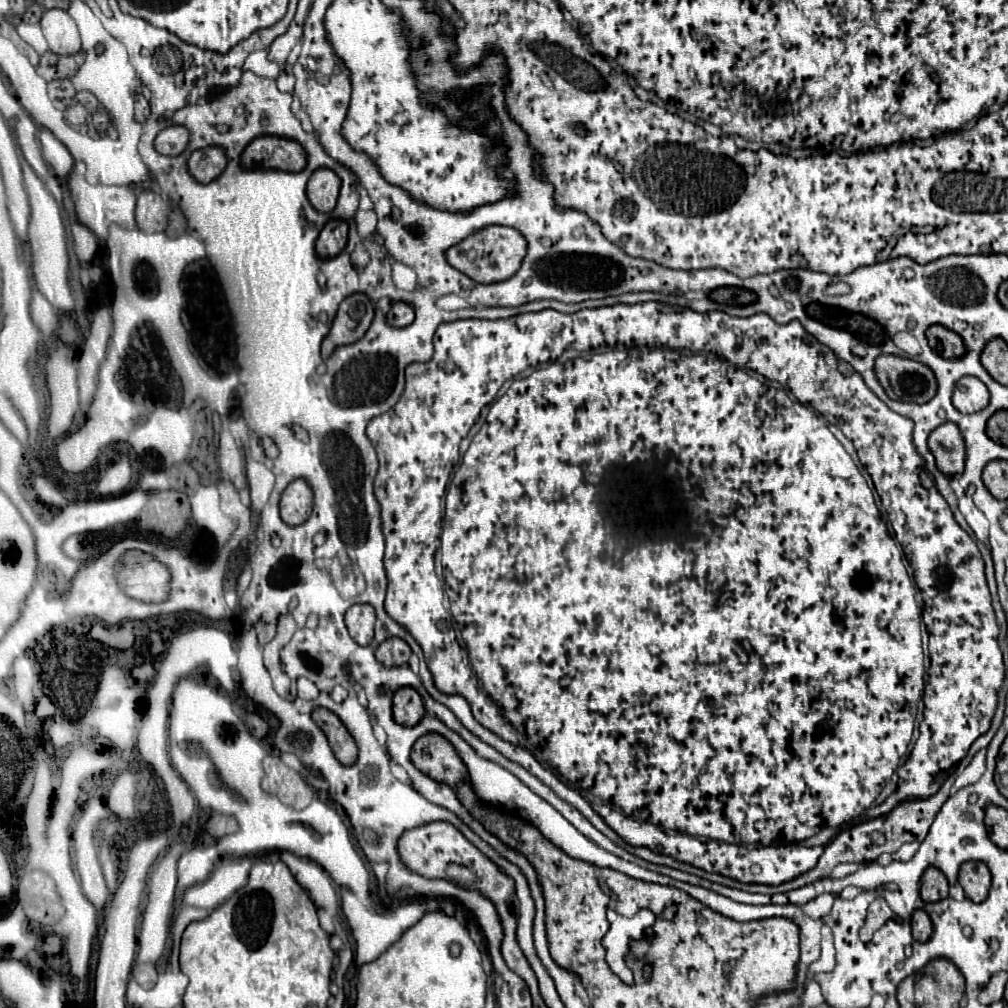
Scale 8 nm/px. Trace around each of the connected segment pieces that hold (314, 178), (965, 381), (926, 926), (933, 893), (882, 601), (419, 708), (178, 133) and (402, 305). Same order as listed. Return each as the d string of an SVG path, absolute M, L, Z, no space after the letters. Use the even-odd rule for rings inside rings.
M318 168L308 180L308 200L318 212L332 212L340 194L340 178L330 168Z
M964 376L962 380L956 382L954 394L952 394L952 404L956 410L962 414L972 414L988 406L990 394L988 388L974 376Z
M914 910L912 914L912 936L920 942L926 942L932 934L932 922L924 910Z
M928 866L924 870L920 880L920 896L924 902L938 902L942 898L948 898L948 880L938 868Z
M642 302L642 304L632 304L632 306L626 306L626 304L616 304L616 306L608 306L608 308L584 308L584 310L580 310L580 312L576 312L576 314L562 314L562 312L556 312L556 310L542 310L542 312L528 312L528 314L520 314L520 316L514 316L514 318L506 318L506 320L456 320L456 322L448 322L448 324L440 324L440 326L438 326L438 330L436 330L436 334L434 334L434 346L436 346L436 352L434 352L434 356L432 356L432 360L428 360L428 362L424 362L424 364L410 364L410 366L408 366L408 368L406 368L406 390L404 390L404 394L402 394L402 396L400 396L400 400L398 400L398 402L396 402L396 406L394 406L394 408L390 408L390 410L388 410L388 412L384 412L384 414L380 414L380 416L376 416L376 418L372 418L372 420L370 420L370 424L368 424L368 430L366 430L366 434L368 434L368 438L370 438L370 442L372 442L372 446L374 446L374 448L376 448L376 454L378 454L378 460L380 460L380 468L378 468L378 474L376 474L376 480L374 480L374 494L376 494L376 498L378 498L378 502L380 502L380 508L382 508L382 530L384 530L384 538L386 538L386 554L384 554L384 568L386 568L386 574L388 574L388 594L386 594L386 604L384 604L384 606L386 606L386 612L388 612L388 614L390 614L390 616L392 616L392 618L394 618L394 620L396 620L396 622L400 622L400 624L402 624L402 626L406 626L406 628L408 628L408 632L410 632L410 634L412 634L412 636L414 636L414 638L416 638L416 642L418 642L418 644L420 644L420 646L422 646L422 650L424 650L424 658L426 658L426 664L428 664L428 668L430 668L430 672L432 672L432 678L434 678L434 684L436 684L436 688L438 688L438 690L440 690L440 692L444 692L444 694L460 694L460 696L464 696L464 698L466 698L466 700L468 700L468 704L470 704L470 708L472 708L472 714L474 714L474 718L476 718L476 720L478 720L478 722L480 722L480 724L482 724L482 726L486 726L486 728L488 728L488 730L492 730L492 732L494 732L494 734L496 734L496 736L500 736L500 738L504 738L504 740L506 740L506 728L508 728L508 724L512 724L512 726L514 726L514 728L516 728L516 730L518 730L518 732L520 732L520 734L522 734L522 736L526 736L526 738L528 738L528 742L530 742L530 744L532 744L532 746L536 746L536 748L538 748L538 750L540 750L540 752L542 752L542 758L544 758L544 762L546 762L546 764L548 764L548 766L550 766L550 768L552 768L552 770L556 770L556 772L558 772L558 774L562 774L562 776L564 776L564 778L568 778L568 780L570 780L570 782L574 782L574 784L578 784L578 786L580 786L580 788L582 788L582 790L586 790L586 792L582 792L582 794L584 794L584 796L586 796L586 800L588 800L588 802L590 802L590 806L592 806L592 808L594 808L594 810L596 810L596 812L598 812L598 814L600 814L600 816L602 816L602 818L604 818L604 820L606 820L606 824L608 824L608 826L610 826L610 828L612 828L612 830L614 830L614 832L616 832L616 834L618 834L618 836L620 836L620 838L624 838L624 840L626 840L626 842L628 842L628 844L632 844L632 846L646 846L646 848L650 848L650 850L652 850L652 852L658 852L658 850L660 850L660 852L662 852L662 854L666 854L666 856L672 856L672 858L676 858L676 860L680 860L680 862L686 862L686 864L692 864L692 866L698 866L698 868L702 868L702 870L706 870L706 872L716 872L716 874L722 874L722 876L728 876L728 878L734 878L734 880L738 880L738 882L754 882L754 884L770 884L770 886L776 886L776 884L782 884L782 882L788 882L788 880L794 880L794 878L796 878L796 876L800 876L800 874L804 874L804 872L808 872L808 870L812 870L812 868L814 868L814 866L816 866L816 862L818 862L818 858L820 858L820 854L822 854L822 850L824 850L824 848L822 848L822 846L804 846L804 844L802 844L802 840L806 840L806 838L812 838L812 836L814 836L814 834L816 834L816 832L818 832L818 830L820 830L820 828L824 828L824 826L830 826L830 828L838 828L838 826L842 826L842 824L846 824L846 822L850 822L850 820L852 820L852 818L856 818L856 816L860 816L860 814L862 814L862 812L864 812L864 810L868 810L868 808L870 808L870 806L872 806L872 802L874 802L874 800L876 800L876 796L878 796L878 794L880 794L880 790L882 790L882 788L884 788L884 784L886 784L886 782L888 782L888 780L890 780L890 776L892 776L892 774L894 774L894 770L896 770L896 768L898 768L898 762L900 762L900 758L902 758L902 756L904 756L904 752L906 752L906 748L908 748L908 744L910 744L910 738L912 738L912 730L914 730L914 718L916 718L916 706L918 706L918 698L920 698L920 696L922 696L922 688L924 688L924 654L922 654L922 642L920 642L920 608L918 608L918 604L916 604L916 600L914 600L914 588L912 588L912 582L910 582L910 578L908 578L908 572L906 572L906 568L904 568L904 564L902 564L902 554L900 554L900 550L898 550L898 546L896 546L896 545L900 545L900 546L902 546L902 550L904 550L904 554L906 554L906 558L908 558L908 562L910 562L910 566L912 566L912 568L914 568L914 576L916 576L916 584L918 584L918 588L920 588L920 592L922 592L922 620L924 620L924 624L926 624L926 630L928 630L928 634L930 634L930 644L928 644L928 650L930 650L930 652L928 652L928 656L930 656L930 670L928 670L928 678L926 678L926 682L928 682L928 684L926 684L926 700L924 700L924 706L926 706L926 708L924 708L924 718L922 718L922 722L920 722L920 736L918 736L918 740L916 740L916 744L914 744L914 748L912 748L912 752L910 752L910 756L908 756L908 760L906 760L906 762L904 762L904 766L902 766L902 768L898 768L898 776L900 776L900 786L898 786L898 790L896 790L896 792L894 792L894 794L892 794L892 796L890 796L890 798L888 798L888 800L886 800L886 801L885 801L885 802L884 802L884 804L880 804L880 806L872 806L872 808L870 808L870 810L868 810L868 818L876 818L876 816L882 816L882 814L888 814L888 812L890 812L890 810L892 810L892 808L894 808L894 806L896 806L896 804L898 804L898 802L902 802L902 800L906 800L906 798L928 798L928 796L932 796L932 794L936 794L936 792L938 792L938 788L940 788L940 786L942 786L942 784L944 784L944 780L946 780L946 776L948 776L948 774L950 774L950 770L954 770L954 768L956 768L956 766L958 766L958 762L960 762L960 760L962 760L962 758L964 758L964 756L966 756L966 752L968 752L968 748L970 748L970 746L972 746L972 742L974 742L974 740L976 740L976 738L978 738L978 736L982 736L982 734L984 734L984 732L988 732L988 728L990 728L990 720L992 720L992 716L994 716L994 710L996 710L996 704L998 704L998 690L1000 690L1000 686L1002 686L1002 680L1004 680L1004 664L1002 664L1002 652L1001 652L1001 650L1000 650L1000 648L998 648L998 624L996 624L996 616L994 616L994 610L992 610L992 604L990 604L990 592L988 592L988 586L986 586L986 578L984 578L984 560L982 560L982 556L980 556L980 550L978 550L978 546L976 546L976 542L974 542L974 540L972 540L972 538L970 538L970 534L968 534L968 532L966 532L966 530L962 530L962 528L960 528L960 524L958 524L958 522L956 522L956 520L954 520L954 514L952 514L952 512L950 512L950 508L948 508L948 504L946 504L946 500L944 500L944 498L942 498L942 496L940 496L940 492L938 492L938 490L936 490L936 488L934 488L934 486L932 486L932 488L924 488L924 486L922 486L922 482L920 482L920 472L922 472L922 468L924 468L924 460L922 460L922 456L920 456L920 454L918 454L918 452L916 452L916 448L914 448L914 444L912 444L912 426L914 426L914 424L912 424L912 420L910 420L910 418L904 418L904 416L900 416L900 414L896 414L896 412L894 412L894 410L890 410L890 408L888 408L888 406L886 406L886 404L884 404L884 402L882 402L882 400L880 400L880 398L878 398L878 396L876 396L876 394L874 394L874 392L872 392L872 390L870 390L870 388L868 388L868 386L866 386L866 384L864 384L864 380L862 380L862 376L860 376L860 374L858 374L858 372L854 372L854 368L852 368L852 366L850 366L850 364L848 364L848 362L844 362L844 360L838 360L838 358L836 358L836 356L834 356L834 352L830 352L830 350L828 350L828 348L824 348L824 346L822 346L822 344L820 344L820 342L818 342L818 340L816 340L816 338L814 338L814 336L810 336L810 334L808 334L808 332L806 332L806 330L804 330L804 328L802 328L802 324L800 324L800 322L798 322L798 320L792 320L792 322L788 322L788 324L778 324L778 322L774 322L774 320L772 320L772 318L770 318L770 316L768 316L768 314L754 314L754 316L748 316L748 318L736 318L736 316L730 316L730 314L726 314L726 312L706 312L706 314L698 314L698 312L692 312L692 310L690 310L690 308L676 308L676 306L670 306L670 304L660 304L660 302ZM566 348L574 348L574 350L584 350L584 352L586 352L586 354L582 354L582 356L578 356L578 358L574 358L574 360L568 360L568 362L564 362L564 364L560 364L560 362L556 362L556 360L558 360L558 358L560 358L560 356L562 356L562 352L564 352L564 350L566 350ZM546 362L550 362L550 364L548 364L548 366L546 366L546 368L540 368L540 370L536 370L536 372L532 372L532 374L530 374L530 376L528 376L528 378L516 378L516 380L514 380L514 382L512 382L512 384L510 384L510 388L508 388L508 390L506 390L506 394L502 394L502 396L500 396L500 398L498 398L498 400L496 400L496 402L494 402L494 404L492 404L492 406L490 406L490 412L488 412L488 418L486 418L486 424L484 424L484 426L482 426L482 428L480 428L480 432L478 432L478 434L476 434L476 436L474 436L474 438L472 438L472 442L470 442L470 448L468 448L468 450L466 450L466 454L464 454L464 458L462 458L462 464L460 464L460 468L458 468L458 470L456 470L456 474L454 474L454 480L452 480L452 484L450 484L450 488L448 488L448 494L446 494L446 482L448 482L448 478L450 478L450 472L452 472L452 468L454 468L454 466L456 466L456 462L458 462L458 456L460 456L460 452L458 452L458 446L460 446L460 440L462 440L462 438L464 438L464 436L466 436L466 434L468 434L468 430L470 430L470 428L472 428L472 426L474 426L474 422L476 422L476 420L478 420L478 418L480 418L480 412L482 412L482 408L484 408L484 406L488 406L488 404L490 404L490 402L492 402L492 400L494 400L494 396L496 396L496 394L498 394L498 390L500 390L500 388L502 388L502 384L504 384L504 382L506 382L506 380L510 380L510 378L514 378L514 376L516 376L516 374L520 374L520 372L524 372L524 370L526 370L526 368L528 368L528 366L532 366L532 364L546 364ZM742 370L752 370L752 372L758 372L758 374L760 374L760 376L764 376L764 378L766 378L766 382L760 382L760 380L758 380L758 378L754 378L754 376L752 376L752 374L750 374L750 372L742 372ZM804 404L806 404L806 406L810 406L810 408L812 408L812 410L816 410L816 412L818 412L818 414L822 414L822 416L824 416L824 418L826 418L826 420L828 420L828 422L830 422L830 424L831 424L831 426L829 426L829 425L830 425L830 424L829 424L829 423L828 423L828 422L827 422L827 421L826 421L826 420L822 420L822 418L820 418L820 416L814 416L814 412L810 412L810 408L806 408L806 406L804 406ZM859 460L860 460L860 464L862 464L862 466L864 466L864 468L866 468L866 470L868 470L868 474L870 474L870 476L872 476L872 480L874 480L874 485L873 485L873 484L866 484L866 480L864 480L864 476L862 476L862 474L860 474L860 470L858 470L858 468L856 468L856 464L854 464L854 462L856 462L856 463L857 463L857 465L858 465L858 467L859 467L859 468L860 468L860 467L861 467L861 465L860 465L860 464L859 464ZM444 494L446 494L446 514L444 514L444 522L442 522L442 502L444 502ZM881 505L882 505L882 506L884 506L884 510L886 510L886 514L888 514L888 520L890 520L890 524L892 524L892 527L886 527L886 524L884 524L884 520L882 520L882 516L880 516L880 512L883 512L883 510L882 510L882 509L883 509L883 508L882 508L882 507L879 507L879 506L881 506ZM440 524L442 524L442 546L440 546L440 548L442 548L442 566L444 566L444 582L446 582L446 586L444 586L444 588L446 588L446 594L448 594L448 598L450 598L450 610L452 610L452 616L454 616L454 620L456 620L456 624L458 624L458 628L460 628L460 632L462 632L462 638L464 638L464 644L466 644L466 648L468 648L468 654L470 654L470 660L468 660L468 656L467 656L467 652L466 652L466 650L465 650L465 649L464 649L464 648L463 648L463 647L462 647L462 646L461 646L461 645L460 645L460 644L458 644L458 640L456 640L456 632L454 632L454 628L452 628L452 620L448 620L448 610L446 610L446 608L444 608L444 604L442 604L442 602L444 602L444 600L442 600L442 590L440 590L440 580L438 580L438 576L436 576L436 572L434 572L434 552L436 552L436 550L438 550L438 544L440 544ZM808 770L818 770L818 774L812 774L812 776L804 776L804 772L808 772Z
M400 688L394 694L394 720L402 726L414 726L424 716L424 704L414 688Z
M168 126L156 136L154 146L164 156L178 156L186 150L188 138L190 138L190 134L184 126Z
M394 302L386 320L390 326L408 326L414 322L414 308L406 302Z

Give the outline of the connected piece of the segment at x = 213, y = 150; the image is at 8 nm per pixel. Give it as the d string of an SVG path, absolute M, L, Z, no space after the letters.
M208 146L202 150L194 150L192 156L188 158L190 174L202 184L208 184L216 176L220 176L226 164L228 164L226 152L220 146Z

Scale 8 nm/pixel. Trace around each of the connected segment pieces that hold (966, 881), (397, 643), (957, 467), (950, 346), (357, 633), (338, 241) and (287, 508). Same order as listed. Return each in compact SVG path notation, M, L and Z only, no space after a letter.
M964 862L958 882L972 902L982 902L990 890L990 870L984 862Z
M388 638L376 648L376 658L384 666L402 666L408 662L412 650L402 638Z
M946 422L930 432L928 448L936 458L940 472L954 476L964 470L964 440L956 424Z
M938 324L930 326L926 330L926 338L928 338L930 348L942 358L958 358L964 354L962 338L944 326L938 326Z
M354 604L346 612L346 628L360 646L366 646L374 640L374 622L376 614L370 604Z
M328 220L316 240L316 252L320 258L332 258L342 252L348 242L348 224L344 220Z
M302 478L288 484L288 488L282 494L280 500L280 516L286 524L296 526L302 524L312 514L314 504L314 492L310 484Z

